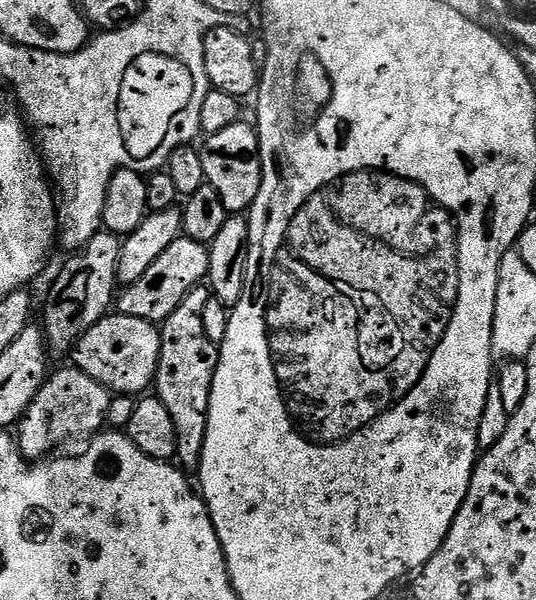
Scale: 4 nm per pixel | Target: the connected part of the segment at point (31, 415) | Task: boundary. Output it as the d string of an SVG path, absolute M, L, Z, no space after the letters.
M68 366L56 372L54 369L22 416L23 429L17 432L19 453L29 462L38 462L60 450L70 449L67 447L71 443L82 445L90 441L104 431L112 395L110 390L101 386L101 382L89 378L89 374L79 368Z

